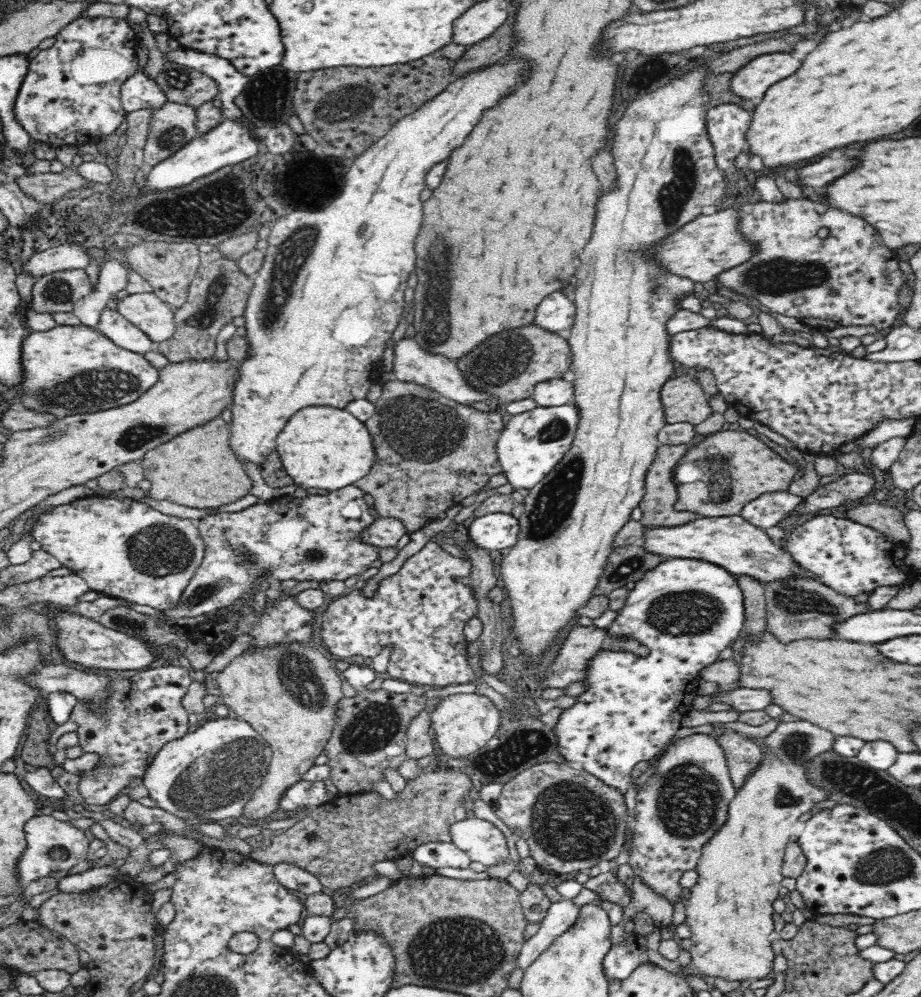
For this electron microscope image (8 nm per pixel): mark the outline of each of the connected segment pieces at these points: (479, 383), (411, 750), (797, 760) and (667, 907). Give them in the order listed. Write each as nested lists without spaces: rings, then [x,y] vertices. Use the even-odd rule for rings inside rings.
[[[533,325],[512,328],[486,338],[480,346],[474,346],[466,356],[456,360],[456,368],[469,388],[480,390],[496,400],[497,404],[531,399],[534,385],[542,381],[568,378],[572,364],[571,348],[566,340],[556,333],[542,331]]]
[[[425,710],[409,724],[406,734],[406,755],[412,760],[432,757],[434,744],[428,736],[431,728],[431,715]]]
[[[788,718],[778,721],[776,728],[764,738],[764,747],[761,748],[762,755],[759,763],[746,775],[745,781],[742,786],[739,786],[734,793],[732,802],[728,804],[728,816],[726,816],[726,822],[711,836],[711,839],[707,843],[704,843],[701,848],[701,855],[698,859],[695,871],[698,873],[698,878],[695,885],[692,885],[687,890],[686,900],[683,901],[685,906],[685,922],[691,930],[691,939],[693,940],[692,946],[690,946],[690,955],[692,955],[693,963],[691,964],[691,972],[698,976],[698,972],[707,974],[708,976],[720,976],[720,978],[726,978],[728,980],[757,980],[760,978],[766,978],[766,974],[772,971],[774,964],[774,952],[772,951],[772,938],[775,936],[774,925],[772,925],[772,902],[777,898],[778,888],[780,888],[780,882],[782,882],[783,876],[781,873],[784,853],[786,846],[791,841],[790,836],[792,834],[792,826],[794,823],[800,820],[800,817],[812,808],[815,808],[819,803],[825,802],[828,799],[828,793],[824,787],[813,784],[808,779],[808,764],[818,758],[821,754],[831,752],[834,749],[837,737],[826,732],[824,728],[814,726],[806,720],[794,720],[791,722]]]
[[[636,875],[631,884],[633,894],[630,903],[624,907],[626,915],[633,916],[637,912],[649,914],[656,927],[664,927],[672,920],[672,901],[658,894],[642,877]]]

